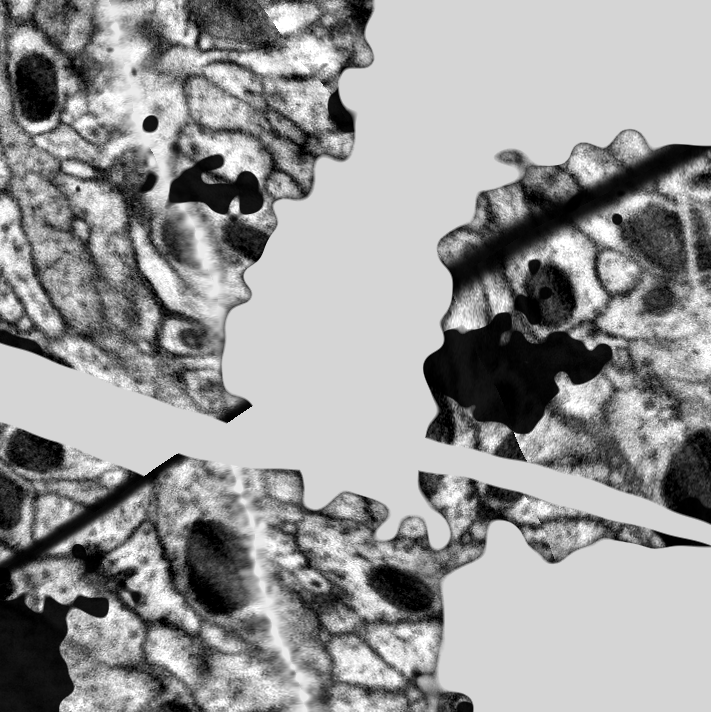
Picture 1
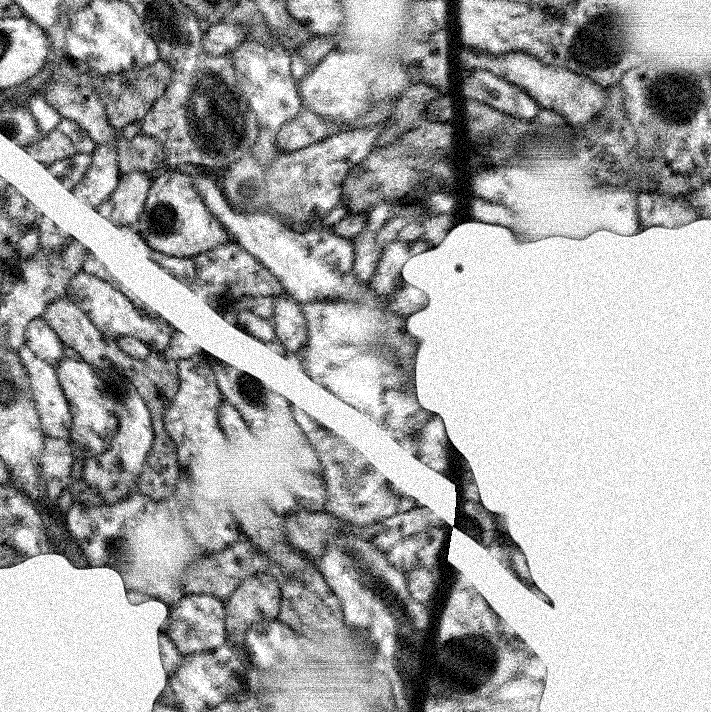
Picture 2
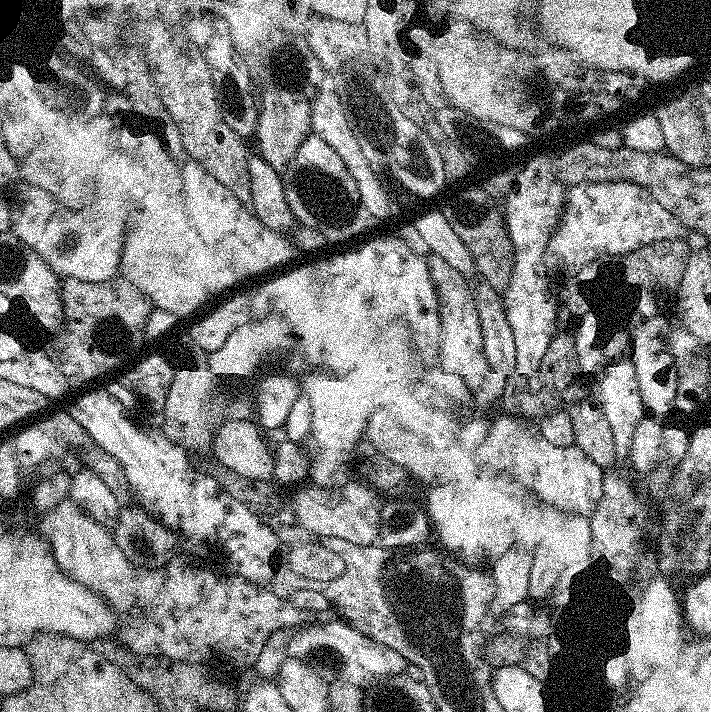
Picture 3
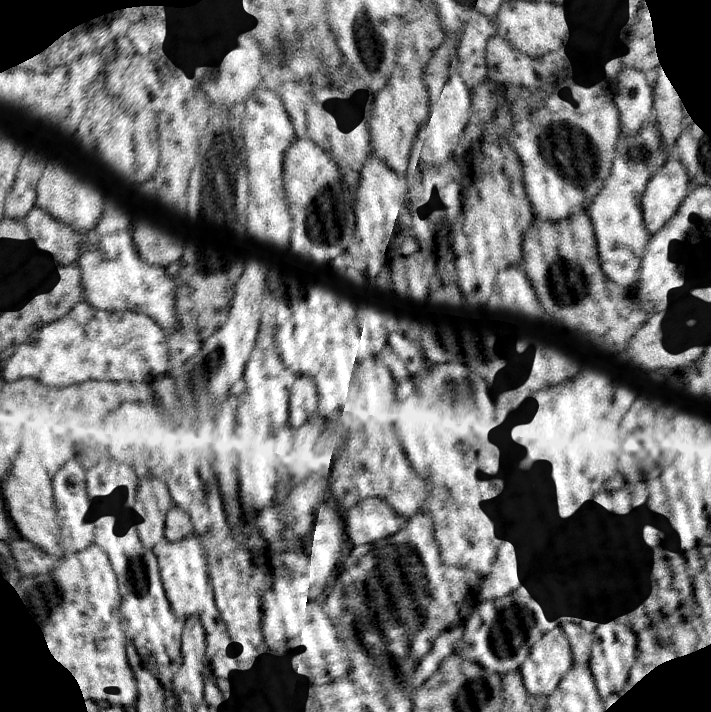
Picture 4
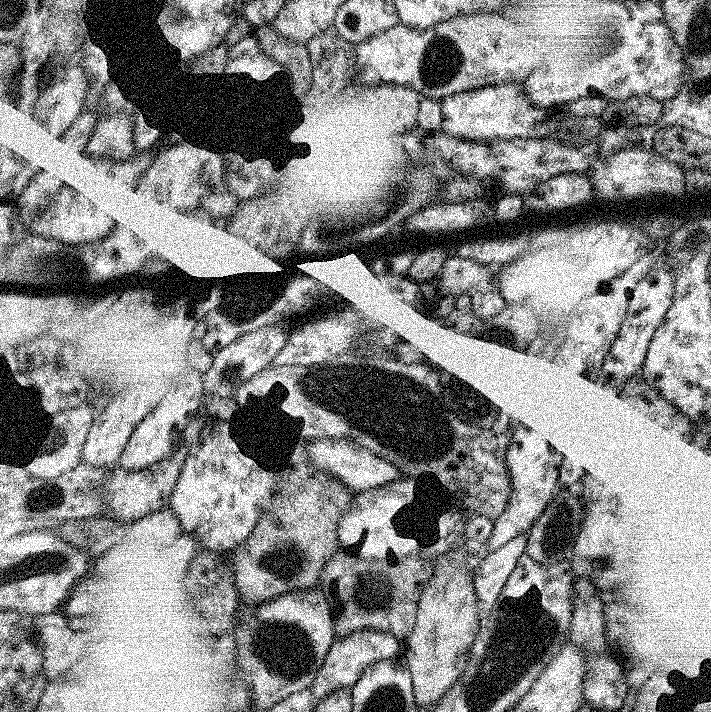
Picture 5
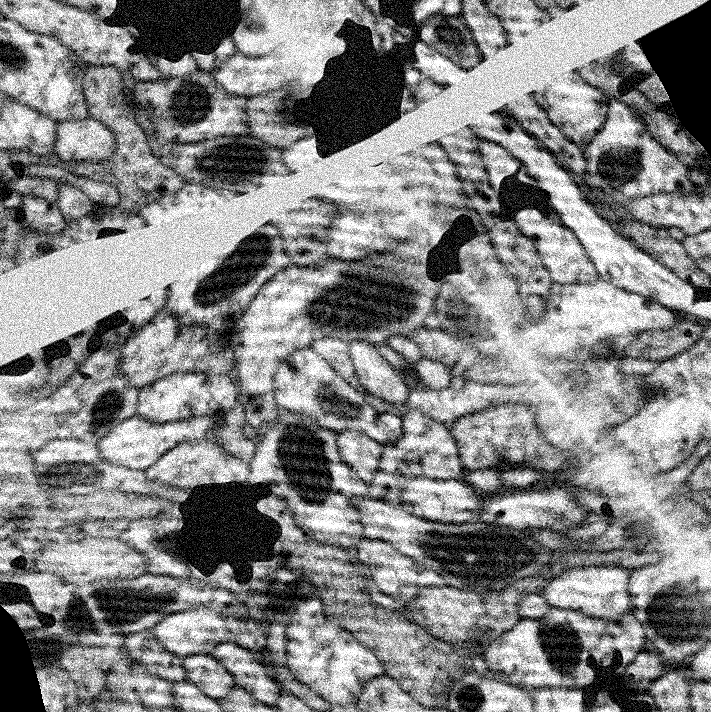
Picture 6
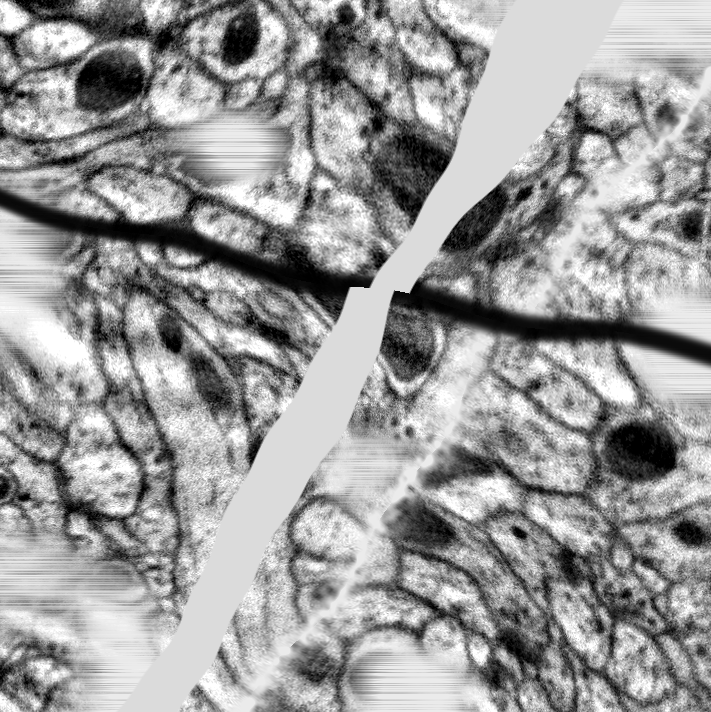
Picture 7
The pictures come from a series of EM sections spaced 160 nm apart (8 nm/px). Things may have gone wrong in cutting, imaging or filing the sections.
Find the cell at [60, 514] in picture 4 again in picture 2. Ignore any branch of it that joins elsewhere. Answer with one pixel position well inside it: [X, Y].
[53, 407]

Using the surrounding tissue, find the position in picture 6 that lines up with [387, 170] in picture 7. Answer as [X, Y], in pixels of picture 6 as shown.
[384, 603]

